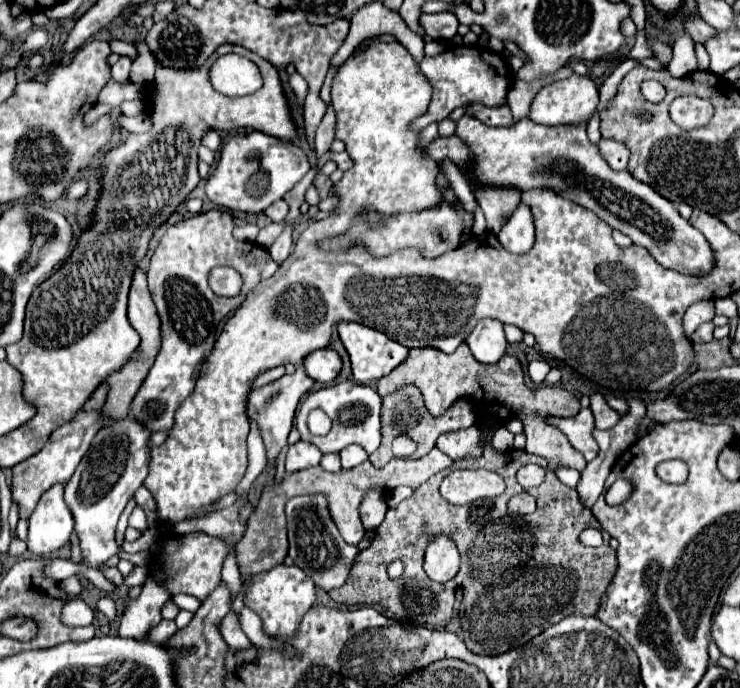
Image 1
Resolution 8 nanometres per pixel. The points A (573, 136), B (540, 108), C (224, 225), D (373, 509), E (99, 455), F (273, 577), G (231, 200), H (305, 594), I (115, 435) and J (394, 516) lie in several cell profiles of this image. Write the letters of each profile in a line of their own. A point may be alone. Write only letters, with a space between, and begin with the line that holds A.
A
B
C
D
E I
F H
G
J

